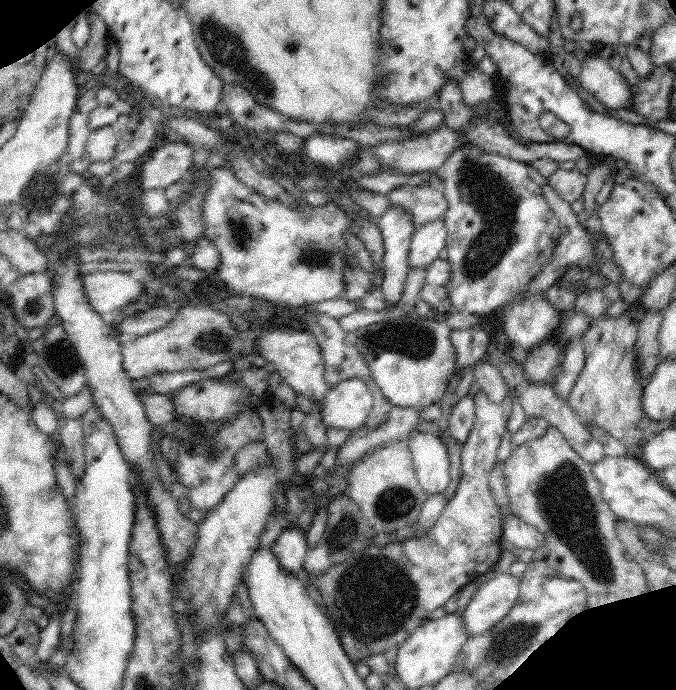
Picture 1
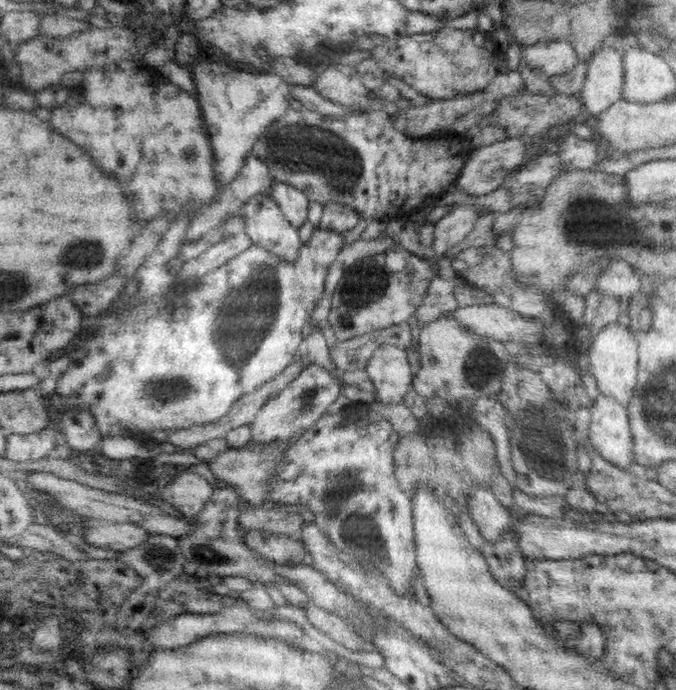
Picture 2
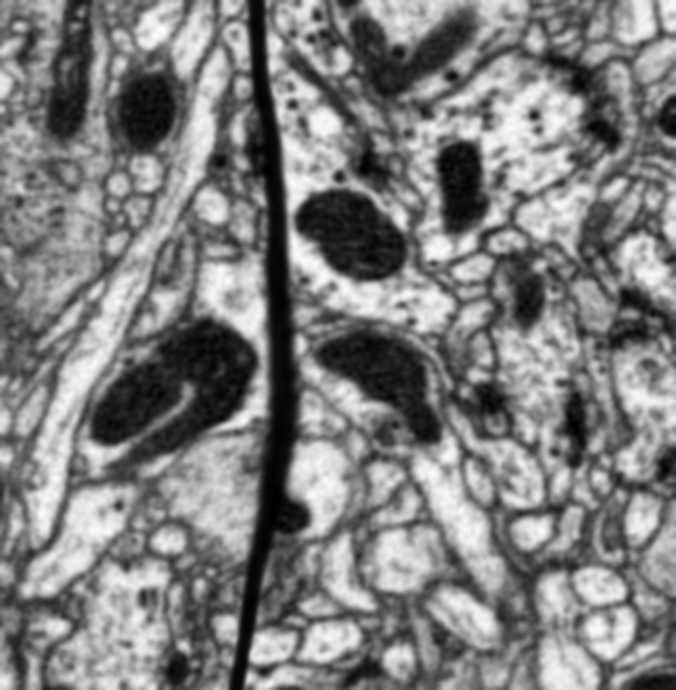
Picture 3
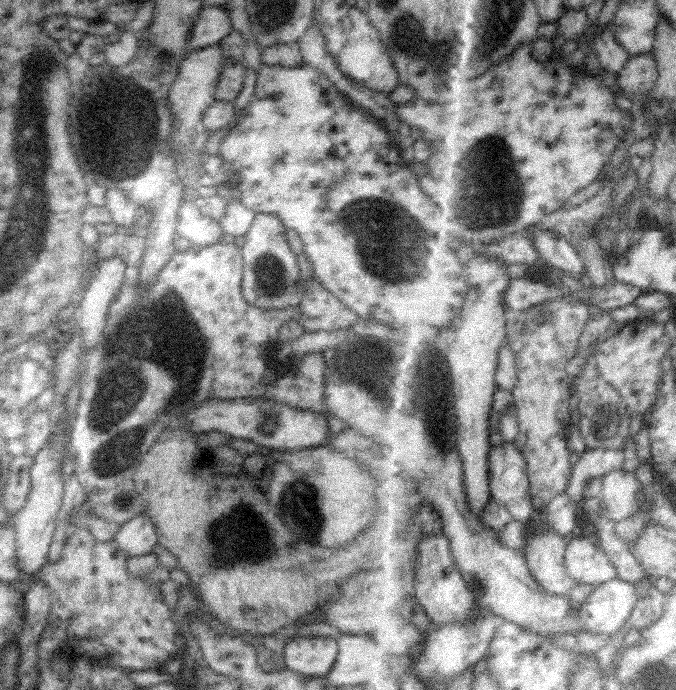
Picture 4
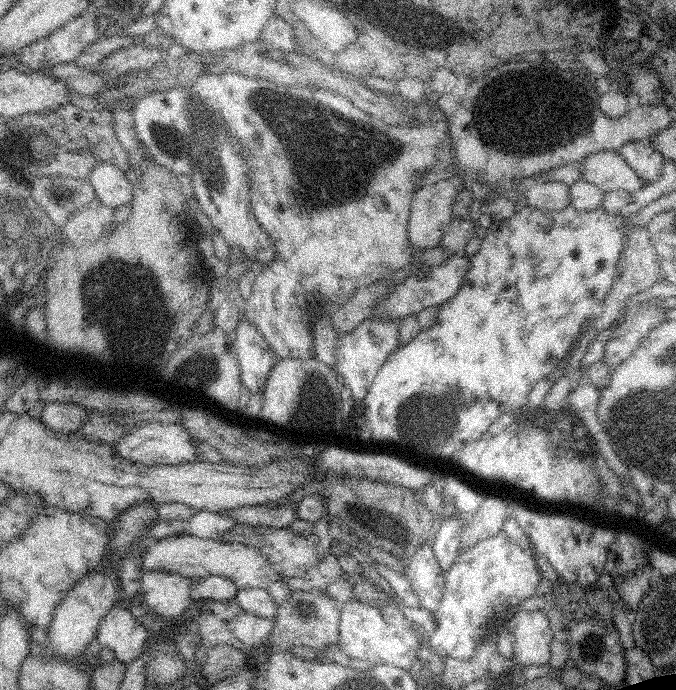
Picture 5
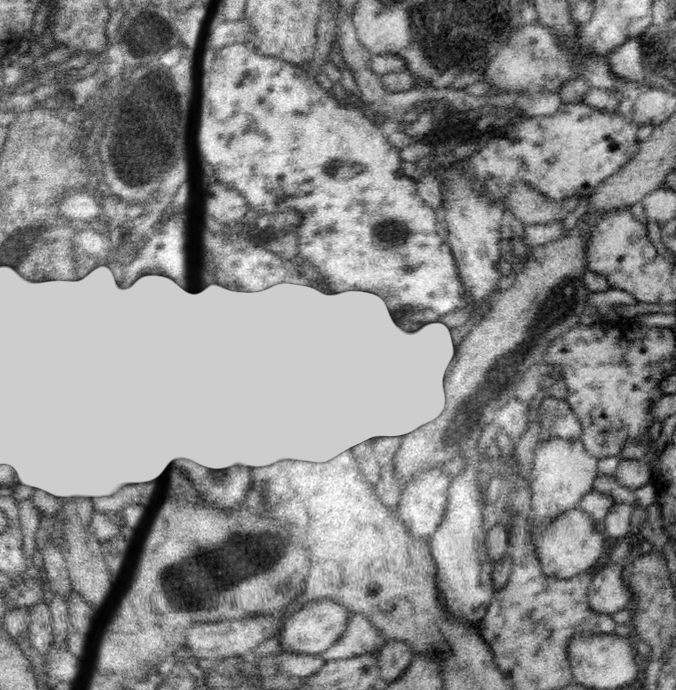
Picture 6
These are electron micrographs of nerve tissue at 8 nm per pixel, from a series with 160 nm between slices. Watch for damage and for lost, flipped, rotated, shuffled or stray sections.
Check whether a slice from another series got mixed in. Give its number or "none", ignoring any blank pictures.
none

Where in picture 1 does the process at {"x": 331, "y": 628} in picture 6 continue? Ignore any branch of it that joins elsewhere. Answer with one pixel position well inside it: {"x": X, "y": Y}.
{"x": 425, "y": 657}

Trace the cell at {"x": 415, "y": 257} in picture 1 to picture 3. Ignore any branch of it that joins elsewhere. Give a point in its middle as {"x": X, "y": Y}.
{"x": 475, "y": 269}

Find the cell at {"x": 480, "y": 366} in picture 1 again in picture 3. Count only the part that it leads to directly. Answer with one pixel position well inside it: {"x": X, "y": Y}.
{"x": 480, "y": 481}

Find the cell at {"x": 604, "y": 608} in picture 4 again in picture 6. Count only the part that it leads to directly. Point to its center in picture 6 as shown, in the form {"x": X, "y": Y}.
{"x": 607, "y": 593}

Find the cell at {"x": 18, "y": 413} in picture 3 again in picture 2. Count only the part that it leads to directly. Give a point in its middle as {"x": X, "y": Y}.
{"x": 334, "y": 627}

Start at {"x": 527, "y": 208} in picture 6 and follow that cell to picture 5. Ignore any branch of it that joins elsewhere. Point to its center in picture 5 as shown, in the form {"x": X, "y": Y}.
{"x": 492, "y": 514}

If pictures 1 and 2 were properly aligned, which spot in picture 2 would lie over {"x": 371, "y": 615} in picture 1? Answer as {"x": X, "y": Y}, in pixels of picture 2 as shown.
{"x": 556, "y": 463}

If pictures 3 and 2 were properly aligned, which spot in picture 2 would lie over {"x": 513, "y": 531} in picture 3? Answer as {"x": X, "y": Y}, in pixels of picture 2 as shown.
{"x": 539, "y": 174}

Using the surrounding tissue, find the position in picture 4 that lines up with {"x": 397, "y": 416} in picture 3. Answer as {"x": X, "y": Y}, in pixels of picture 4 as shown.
{"x": 416, "y": 424}

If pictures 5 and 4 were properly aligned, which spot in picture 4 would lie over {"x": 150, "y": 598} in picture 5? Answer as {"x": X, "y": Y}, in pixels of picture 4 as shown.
{"x": 580, "y": 568}

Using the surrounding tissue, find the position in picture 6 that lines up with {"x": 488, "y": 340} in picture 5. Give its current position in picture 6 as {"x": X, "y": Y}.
{"x": 310, "y": 179}

